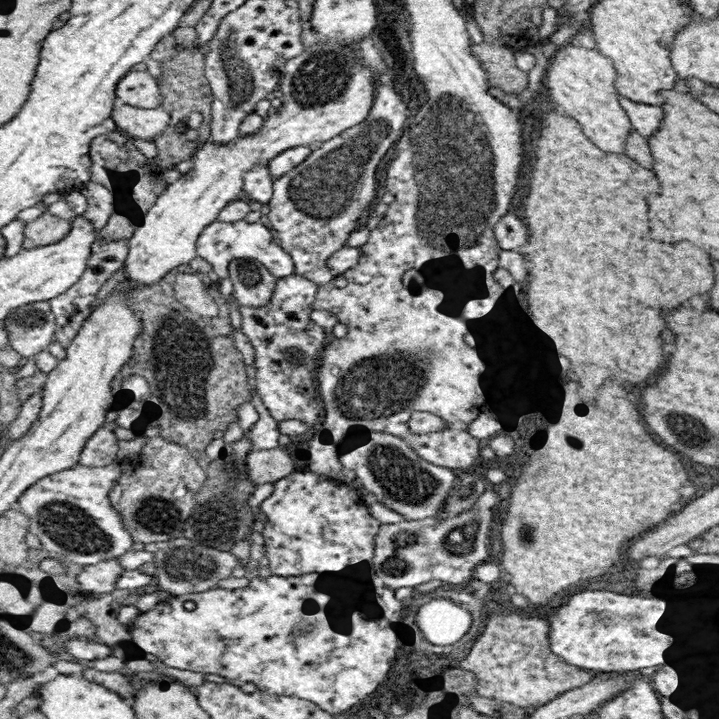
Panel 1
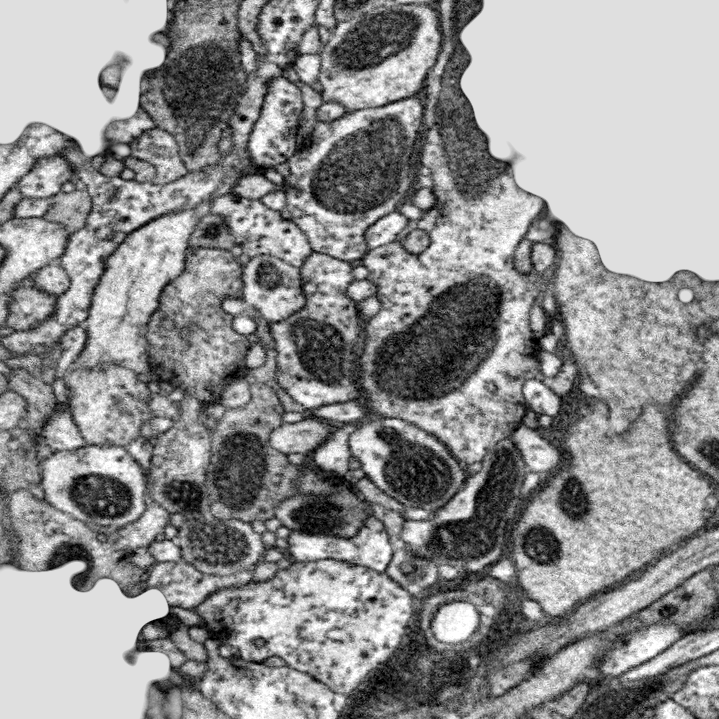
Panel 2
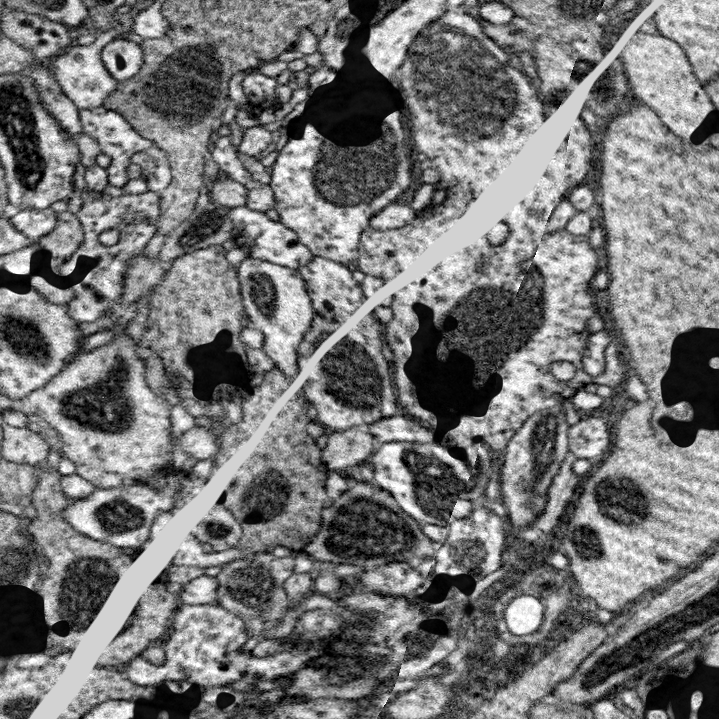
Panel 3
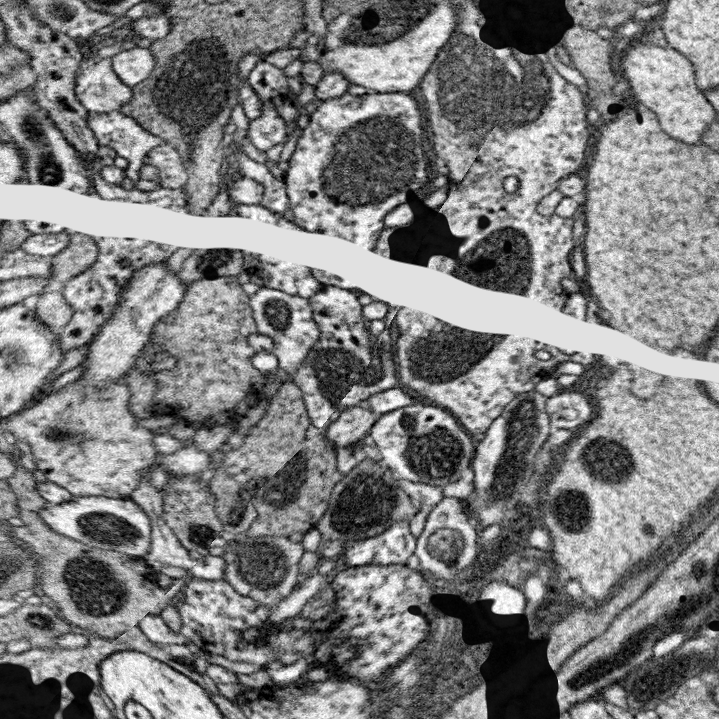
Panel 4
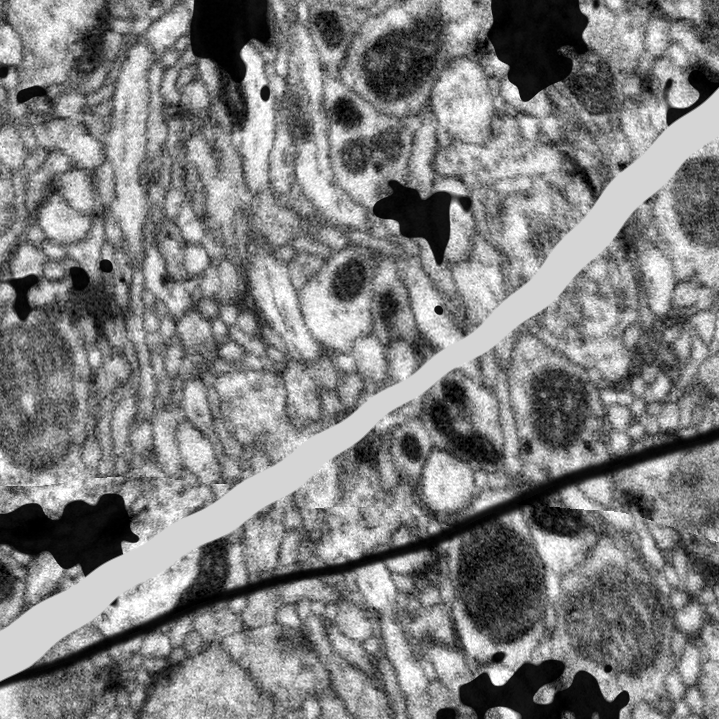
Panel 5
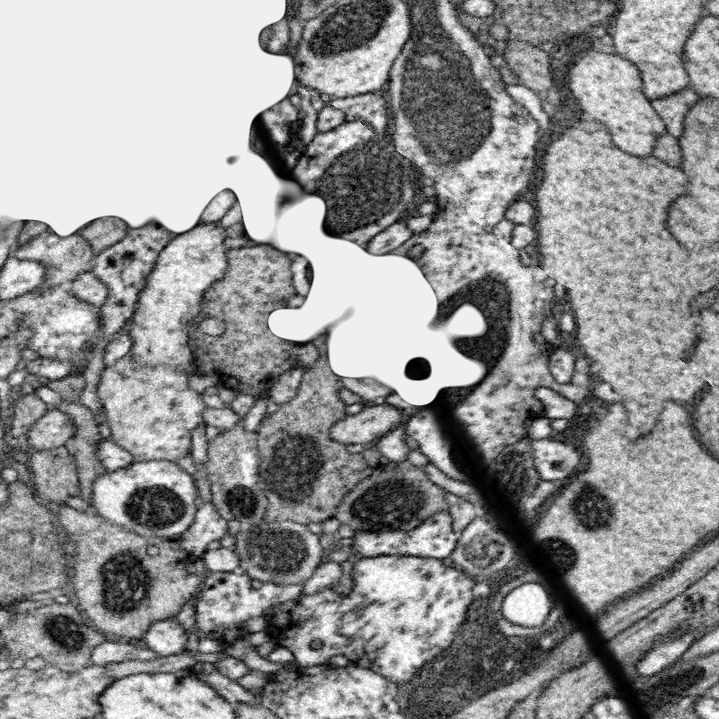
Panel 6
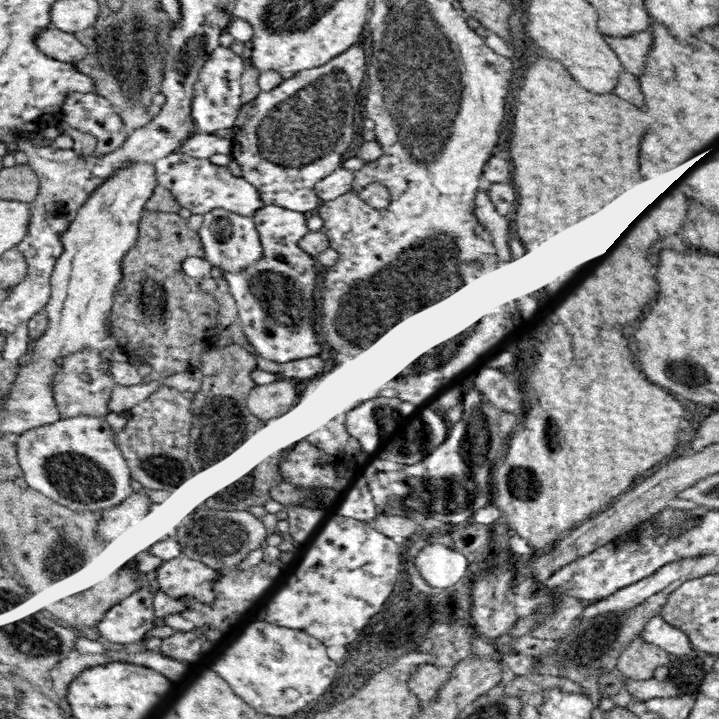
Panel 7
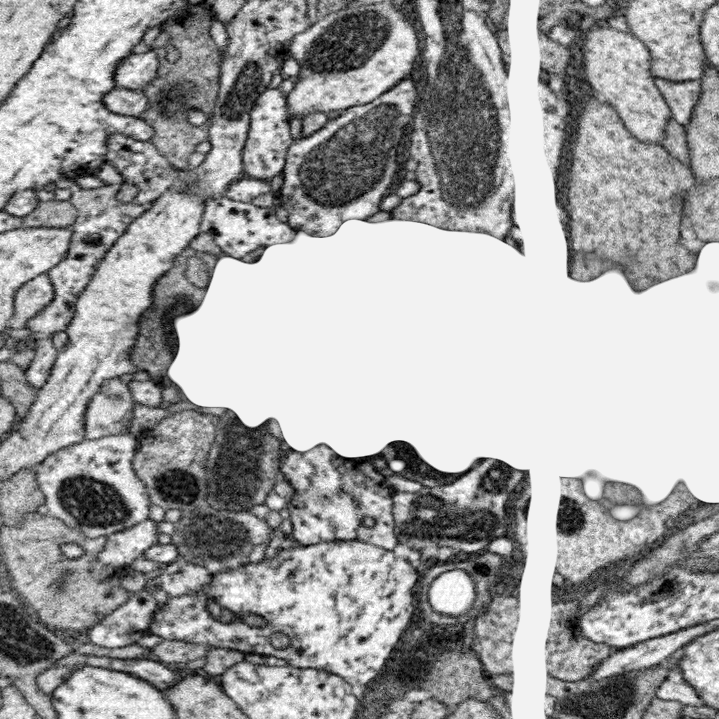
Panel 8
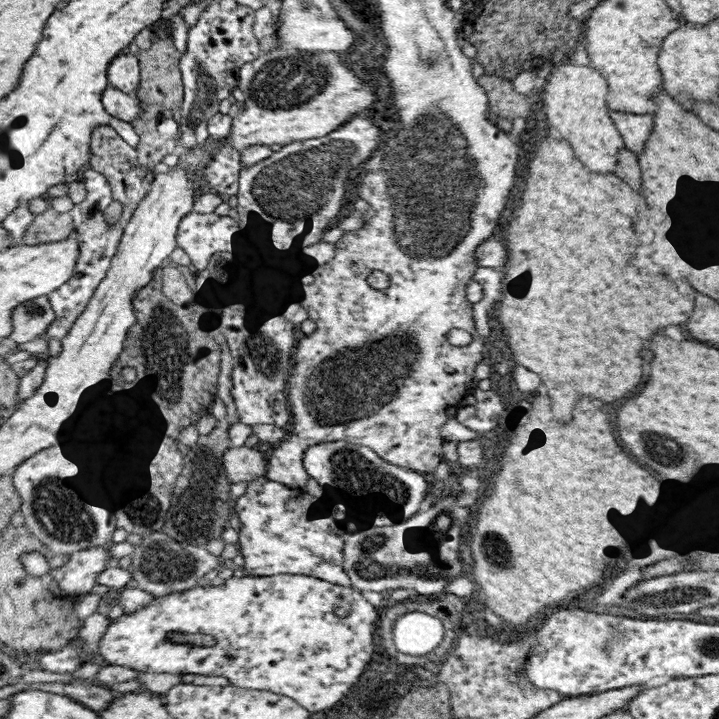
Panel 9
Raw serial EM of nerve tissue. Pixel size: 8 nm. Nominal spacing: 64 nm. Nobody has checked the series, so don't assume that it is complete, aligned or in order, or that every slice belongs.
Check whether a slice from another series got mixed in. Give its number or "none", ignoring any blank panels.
5

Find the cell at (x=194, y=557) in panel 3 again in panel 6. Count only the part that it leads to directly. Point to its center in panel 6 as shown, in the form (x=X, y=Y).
(x=209, y=527)

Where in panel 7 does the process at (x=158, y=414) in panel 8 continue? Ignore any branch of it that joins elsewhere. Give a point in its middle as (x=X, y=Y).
(x=124, y=397)

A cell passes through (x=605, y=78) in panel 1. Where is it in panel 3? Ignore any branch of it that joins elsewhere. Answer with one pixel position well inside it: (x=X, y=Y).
(x=660, y=72)

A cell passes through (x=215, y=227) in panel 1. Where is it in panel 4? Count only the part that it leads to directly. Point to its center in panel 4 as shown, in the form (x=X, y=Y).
(x=270, y=265)

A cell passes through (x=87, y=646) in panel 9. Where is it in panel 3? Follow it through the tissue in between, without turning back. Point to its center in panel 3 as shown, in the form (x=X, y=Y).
(x=207, y=645)

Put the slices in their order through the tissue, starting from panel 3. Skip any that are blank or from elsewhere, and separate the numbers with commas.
3, 4, 6, 2, 7, 8, 9, 1

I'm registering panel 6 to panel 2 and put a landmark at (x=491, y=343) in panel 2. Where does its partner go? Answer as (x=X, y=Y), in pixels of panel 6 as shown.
(x=495, y=350)

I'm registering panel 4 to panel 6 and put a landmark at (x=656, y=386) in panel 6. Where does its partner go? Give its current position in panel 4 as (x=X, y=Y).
(x=659, y=328)

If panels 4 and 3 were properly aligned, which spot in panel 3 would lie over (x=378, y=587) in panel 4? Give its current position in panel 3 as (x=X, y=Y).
(x=382, y=610)

